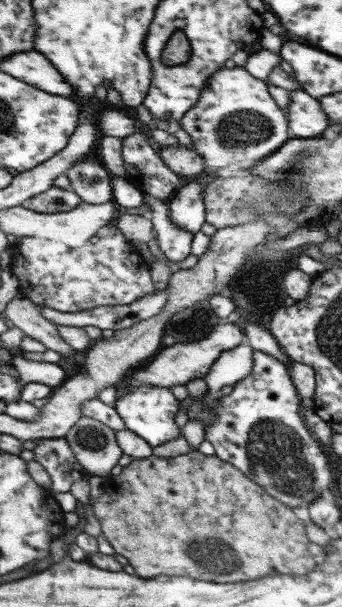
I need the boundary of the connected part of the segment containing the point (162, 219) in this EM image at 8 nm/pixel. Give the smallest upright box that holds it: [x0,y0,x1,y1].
[144,196,192,262]

